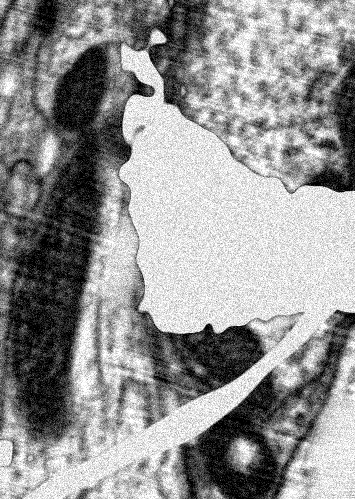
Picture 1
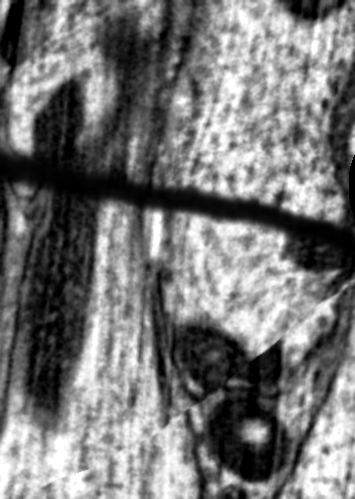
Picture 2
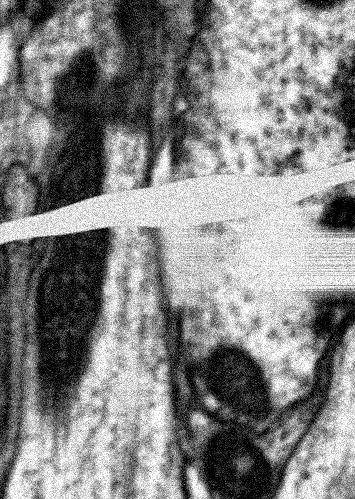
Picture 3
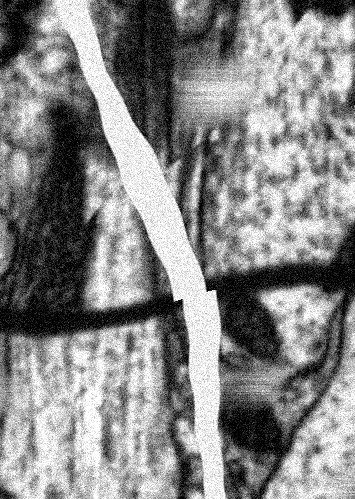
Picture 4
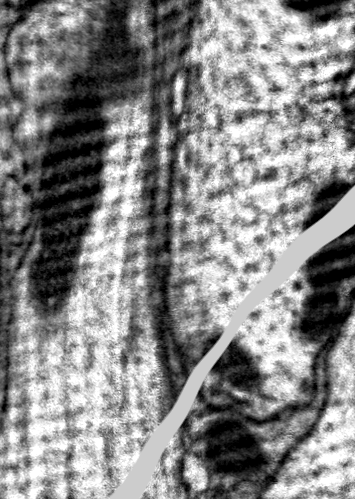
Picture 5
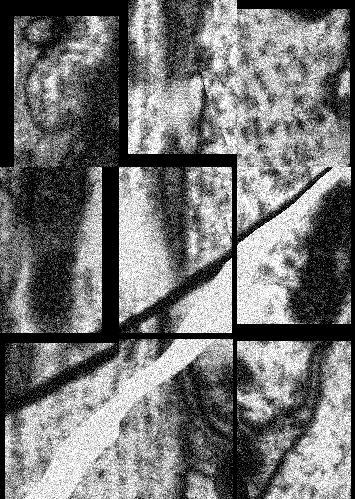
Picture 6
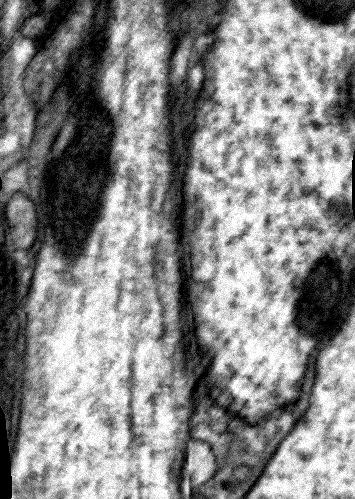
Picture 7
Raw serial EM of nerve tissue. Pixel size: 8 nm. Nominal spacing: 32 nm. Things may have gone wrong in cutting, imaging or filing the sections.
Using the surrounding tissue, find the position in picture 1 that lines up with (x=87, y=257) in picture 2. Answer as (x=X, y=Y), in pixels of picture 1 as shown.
(x=80, y=262)

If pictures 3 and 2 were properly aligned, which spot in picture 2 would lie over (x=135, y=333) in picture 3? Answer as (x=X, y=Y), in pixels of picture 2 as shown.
(x=124, y=291)

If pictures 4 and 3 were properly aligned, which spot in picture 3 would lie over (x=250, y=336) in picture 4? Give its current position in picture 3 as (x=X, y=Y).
(x=237, y=391)

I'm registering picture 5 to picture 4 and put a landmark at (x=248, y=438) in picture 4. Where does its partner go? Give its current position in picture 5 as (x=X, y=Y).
(x=231, y=468)

